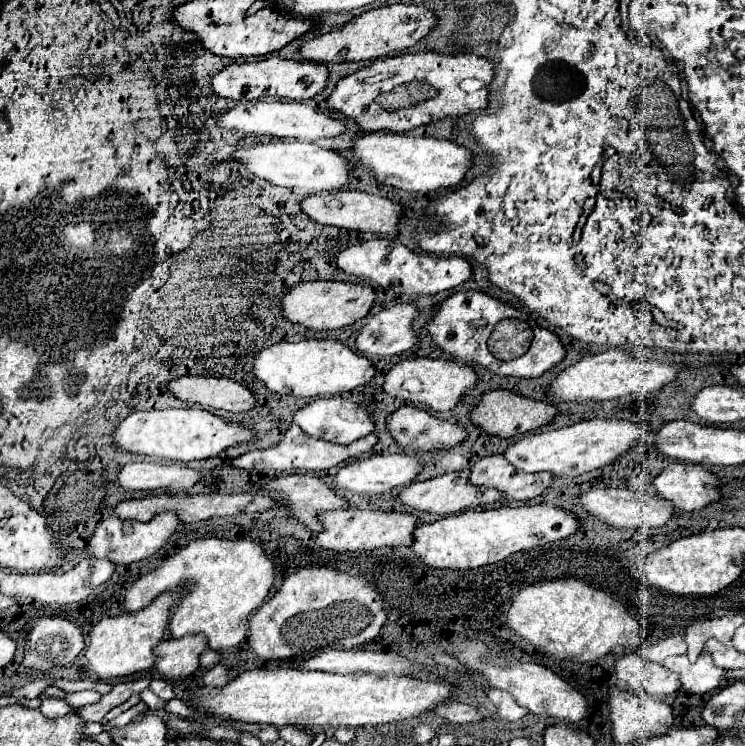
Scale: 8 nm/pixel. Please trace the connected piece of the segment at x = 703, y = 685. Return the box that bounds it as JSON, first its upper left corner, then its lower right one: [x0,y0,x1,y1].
[664,653,724,693]

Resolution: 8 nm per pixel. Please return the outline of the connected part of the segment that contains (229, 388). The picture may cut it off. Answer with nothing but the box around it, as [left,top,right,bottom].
[170,377,256,413]

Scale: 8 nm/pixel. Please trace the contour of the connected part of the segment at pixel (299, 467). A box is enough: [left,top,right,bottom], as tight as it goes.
[234,425,378,475]

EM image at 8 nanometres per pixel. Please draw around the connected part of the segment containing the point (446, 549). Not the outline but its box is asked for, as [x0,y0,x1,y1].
[414,505,582,569]

